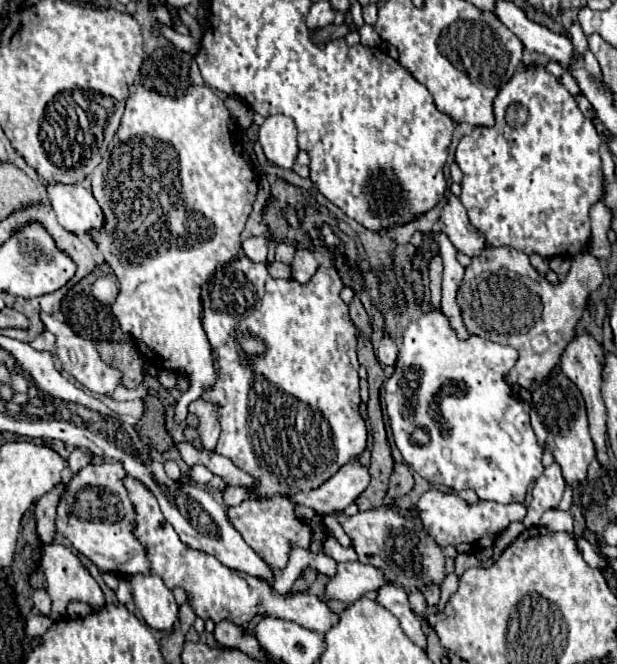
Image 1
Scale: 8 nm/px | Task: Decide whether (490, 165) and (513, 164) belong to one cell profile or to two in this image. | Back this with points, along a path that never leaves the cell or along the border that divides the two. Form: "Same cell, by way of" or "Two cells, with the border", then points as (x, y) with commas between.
Same cell, by way of (502, 164)

